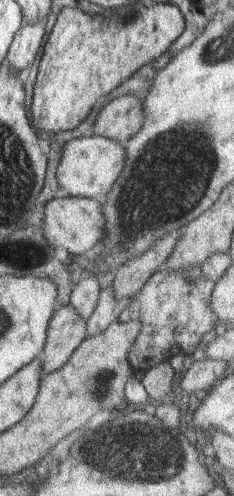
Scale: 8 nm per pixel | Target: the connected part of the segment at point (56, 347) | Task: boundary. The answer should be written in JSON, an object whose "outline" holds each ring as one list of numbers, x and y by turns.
{"outline":[[70,305,59,307,48,323,44,350,40,355,43,373,52,373,64,366,87,337,86,320]]}

